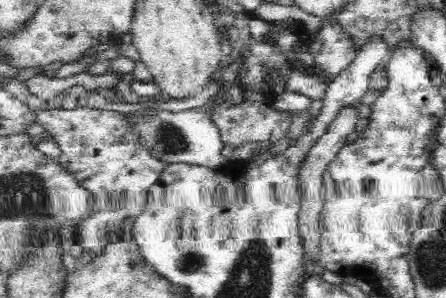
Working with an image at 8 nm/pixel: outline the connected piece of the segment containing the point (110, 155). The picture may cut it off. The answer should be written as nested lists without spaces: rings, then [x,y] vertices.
[[[57,104],[53,106],[53,109],[50,110],[32,110],[28,107],[32,113],[34,113],[34,124],[40,124],[42,128],[45,130],[45,135],[49,138],[52,138],[56,144],[58,144],[58,148],[60,148],[60,158],[57,159],[57,162],[60,163],[64,168],[67,168],[74,178],[76,178],[77,182],[82,185],[82,188],[86,189],[90,193],[90,206],[88,206],[88,216],[86,218],[82,218],[82,220],[77,222],[76,226],[76,240],[77,244],[81,245],[86,252],[91,254],[92,256],[98,255],[108,240],[112,240],[114,236],[122,235],[122,228],[124,228],[124,222],[134,222],[136,217],[143,211],[144,206],[146,205],[148,188],[152,186],[157,180],[164,168],[166,168],[167,164],[163,163],[160,160],[156,160],[156,158],[150,155],[150,151],[148,149],[138,145],[138,141],[134,139],[134,135],[130,133],[130,131],[126,131],[126,123],[122,121],[122,117],[120,117],[120,113],[117,111],[104,110],[104,109],[92,109],[89,106],[86,107],[77,107],[75,106],[72,110],[66,110],[61,108]]]

